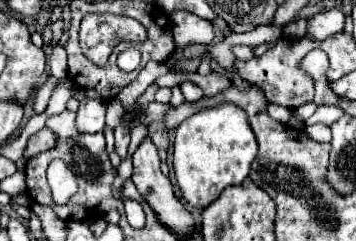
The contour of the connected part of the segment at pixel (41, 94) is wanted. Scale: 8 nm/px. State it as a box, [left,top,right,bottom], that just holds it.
[32,77,58,113]

